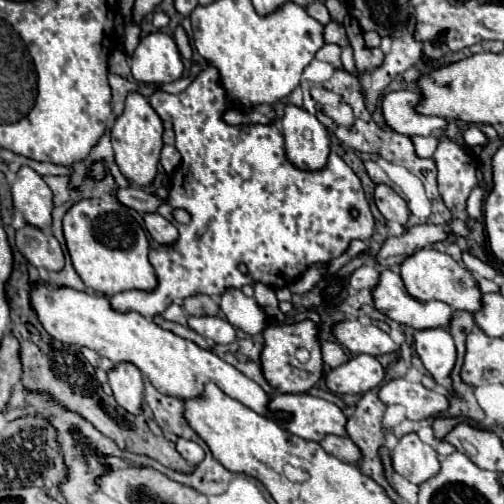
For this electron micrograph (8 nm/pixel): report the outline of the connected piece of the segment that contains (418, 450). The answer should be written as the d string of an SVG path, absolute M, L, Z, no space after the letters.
M408 433L392 451L392 467L410 483L420 485L440 471L440 461L430 445L422 443L416 433Z

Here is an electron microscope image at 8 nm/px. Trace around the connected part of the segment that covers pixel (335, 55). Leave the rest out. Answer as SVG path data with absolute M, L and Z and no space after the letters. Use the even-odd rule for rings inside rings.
M326 43L326 45L316 53L316 57L318 57L320 61L330 63L332 67L340 67L340 65L342 65L342 63L340 63L340 47L334 45L334 43Z

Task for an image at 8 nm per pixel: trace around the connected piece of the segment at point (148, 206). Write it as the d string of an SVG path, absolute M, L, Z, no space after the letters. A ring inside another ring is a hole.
M140 187L116 189L116 199L118 199L122 205L126 205L126 207L138 211L138 213L156 211L156 207L162 203L162 199L158 199L158 197L154 197L154 195L146 193L146 191L142 191Z

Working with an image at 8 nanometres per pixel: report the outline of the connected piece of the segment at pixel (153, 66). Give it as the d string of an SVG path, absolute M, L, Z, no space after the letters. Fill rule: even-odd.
M162 31L140 39L130 57L132 75L142 83L172 83L182 77L184 65L174 39Z

